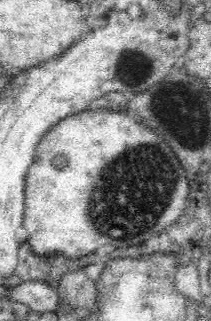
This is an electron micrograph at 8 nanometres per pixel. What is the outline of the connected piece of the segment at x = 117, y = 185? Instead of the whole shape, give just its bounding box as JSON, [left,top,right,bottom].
[23,107,189,258]

